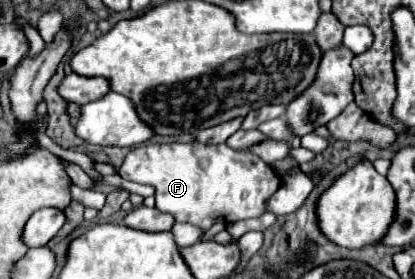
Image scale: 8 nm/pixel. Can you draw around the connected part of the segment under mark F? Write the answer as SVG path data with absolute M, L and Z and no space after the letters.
M142 144L128 152L118 174L124 180L154 186L160 212L172 214L176 222L190 222L204 230L220 218L236 222L262 216L270 196L280 188L280 176L264 160L250 152L232 150L226 144Z

